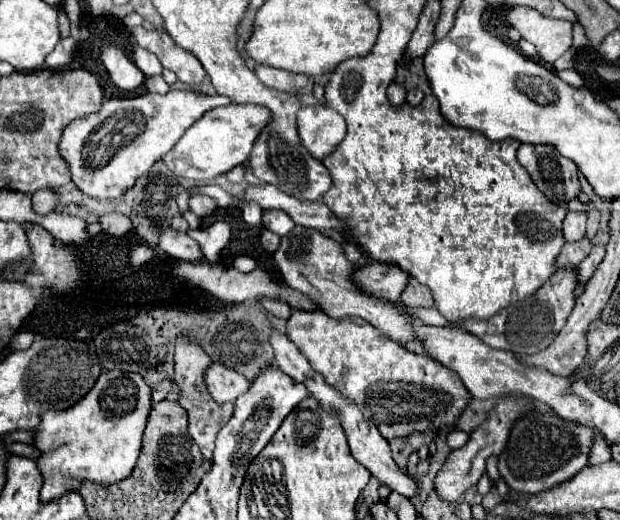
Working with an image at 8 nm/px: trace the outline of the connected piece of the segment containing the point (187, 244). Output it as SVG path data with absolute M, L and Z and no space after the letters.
M167 229L165 233L161 233L159 251L173 259L183 259L183 261L201 261L203 259L199 245L189 235L175 233L173 229Z

